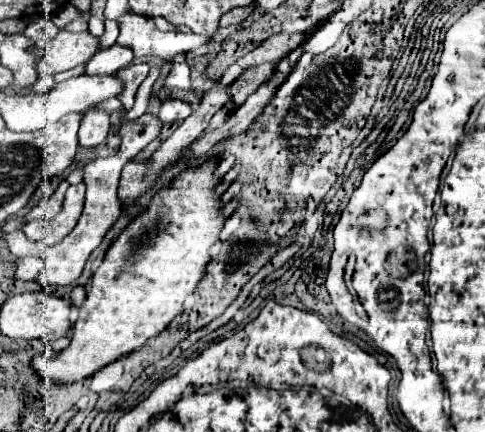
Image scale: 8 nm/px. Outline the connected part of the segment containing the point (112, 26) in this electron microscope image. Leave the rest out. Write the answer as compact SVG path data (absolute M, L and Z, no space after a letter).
M105 20L105 32L101 36L101 48L113 46L119 36L119 22L117 20Z

